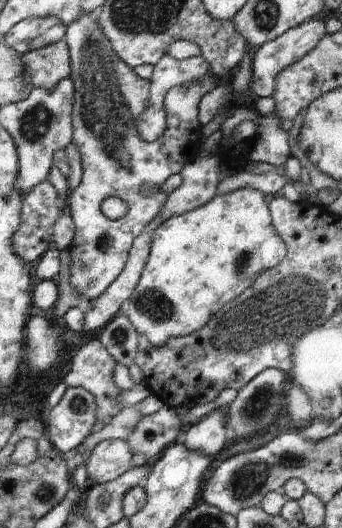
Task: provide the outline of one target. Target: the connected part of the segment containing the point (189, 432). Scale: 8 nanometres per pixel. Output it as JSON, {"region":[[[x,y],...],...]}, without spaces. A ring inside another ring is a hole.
{"region":[[[218,408],[198,423],[188,425],[181,435],[182,443],[190,451],[201,451],[210,456],[220,453],[230,440],[224,422],[225,412],[225,408]]]}

